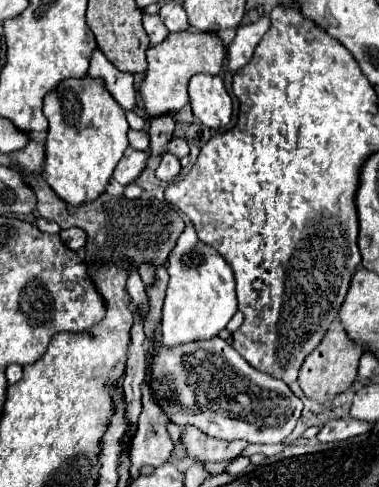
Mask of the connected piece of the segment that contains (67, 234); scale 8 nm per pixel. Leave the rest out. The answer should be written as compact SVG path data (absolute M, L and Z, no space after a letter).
M69 228L69 230L63 230L61 232L61 238L63 238L63 242L65 242L65 246L69 246L71 250L79 250L79 248L83 248L85 246L85 242L87 242L87 234L81 230L81 228Z

